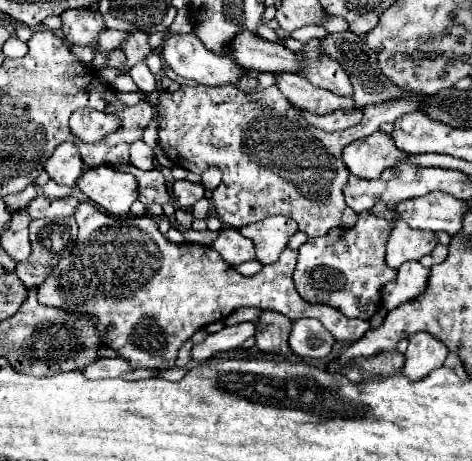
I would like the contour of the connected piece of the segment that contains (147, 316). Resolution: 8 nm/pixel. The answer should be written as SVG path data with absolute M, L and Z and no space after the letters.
M80 202L74 218L80 226L76 246L36 288L38 302L96 320L102 344L128 360L132 368L174 368L180 346L196 330L224 320L242 306L276 310L290 320L316 318L336 340L346 342L360 340L370 328L368 322L346 318L336 308L302 300L292 280L296 250L284 248L278 262L246 278L210 246L168 242L150 216L118 218L96 210L92 202Z

